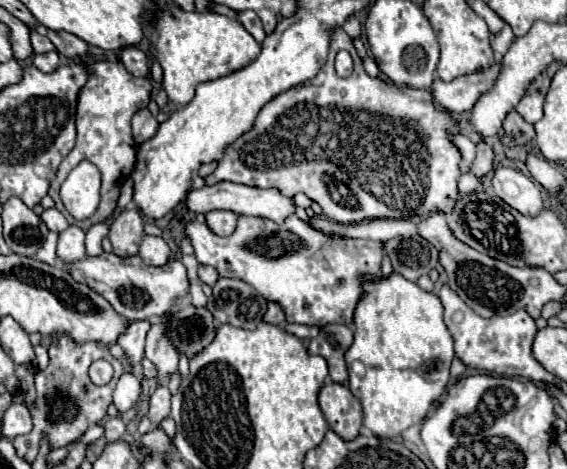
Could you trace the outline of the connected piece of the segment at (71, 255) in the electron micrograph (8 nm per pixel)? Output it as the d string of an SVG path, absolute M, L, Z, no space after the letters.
M68 226L64 232L58 236L58 246L56 246L56 256L60 262L78 262L86 256L84 250L84 232L78 226Z

